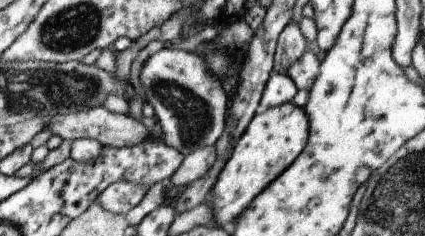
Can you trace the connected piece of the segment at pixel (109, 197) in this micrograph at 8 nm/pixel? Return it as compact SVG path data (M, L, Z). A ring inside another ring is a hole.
M115 182L98 194L96 202L112 214L126 214L144 198L147 190L132 182Z

